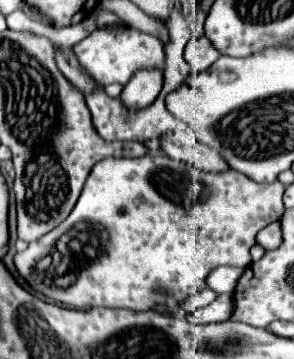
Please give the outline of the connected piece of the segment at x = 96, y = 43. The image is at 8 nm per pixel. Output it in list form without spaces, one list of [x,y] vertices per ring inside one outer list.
[[[123,26],[119,30],[107,30],[99,28],[85,40],[73,46],[73,52],[79,60],[79,64],[101,84],[127,84],[129,78],[143,68],[163,68],[165,66],[165,52],[163,52],[163,42],[147,32],[141,32],[131,26]]]

